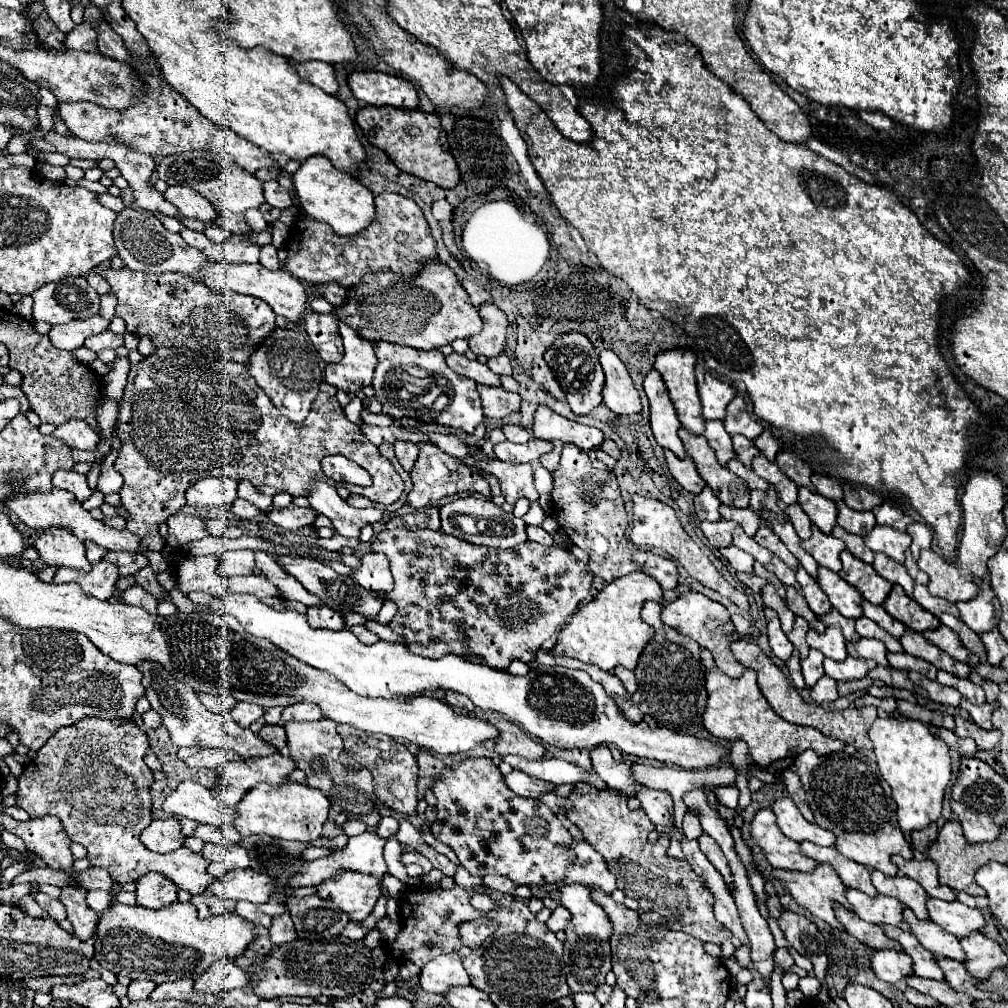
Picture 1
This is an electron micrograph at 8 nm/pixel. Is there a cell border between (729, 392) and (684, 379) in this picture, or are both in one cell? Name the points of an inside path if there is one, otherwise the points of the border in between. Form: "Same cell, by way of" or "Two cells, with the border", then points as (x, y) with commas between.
Two cells, with the border (698, 362), (695, 365), (695, 377), (697, 380), (697, 387), (699, 397), (701, 400), (701, 407), (703, 408), (703, 417), (705, 421)

